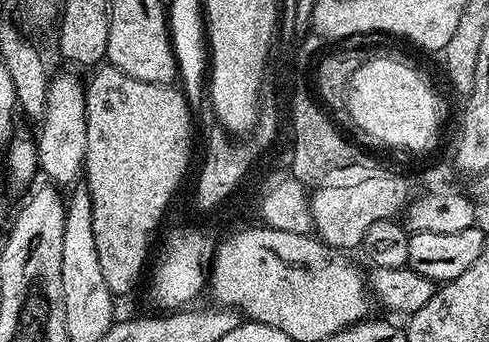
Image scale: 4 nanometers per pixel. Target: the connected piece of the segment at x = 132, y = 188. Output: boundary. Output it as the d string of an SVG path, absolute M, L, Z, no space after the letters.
M110 63L100 64L92 73L95 74L91 82L88 80L85 85L87 146L82 172L93 205L93 243L97 247L97 259L101 259L101 275L105 275L112 295L119 295L129 292L138 283L139 272L151 249L151 236L187 173L187 164L191 161L193 110L183 93L171 85L133 79Z

